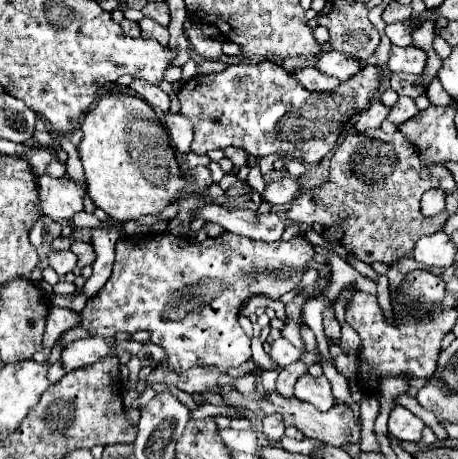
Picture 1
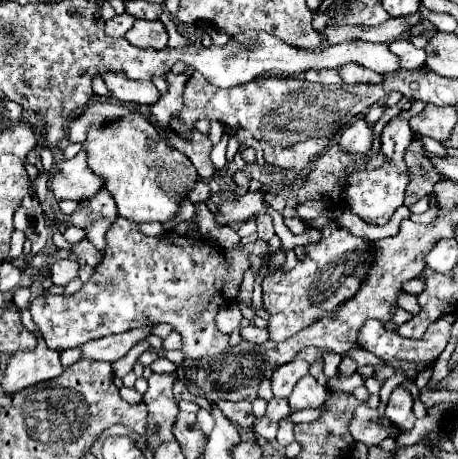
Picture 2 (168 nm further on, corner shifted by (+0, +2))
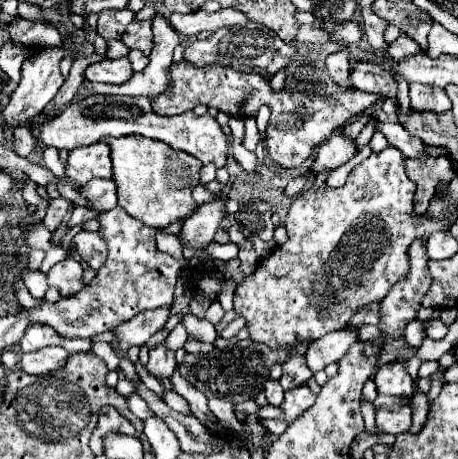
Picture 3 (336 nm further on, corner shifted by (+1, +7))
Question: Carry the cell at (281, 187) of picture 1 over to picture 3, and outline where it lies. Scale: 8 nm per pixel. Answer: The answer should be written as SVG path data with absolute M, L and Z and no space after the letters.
M225 201L205 203L197 207L197 213L193 213L193 217L187 217L183 221L179 239L185 243L185 247L205 249L211 243L215 231L219 229L221 219L225 217L223 207L225 207Z

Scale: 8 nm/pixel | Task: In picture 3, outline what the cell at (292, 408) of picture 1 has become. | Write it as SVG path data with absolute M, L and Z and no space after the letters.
M391 405L377 409L377 425L385 433L405 433L411 427L411 407L409 405Z

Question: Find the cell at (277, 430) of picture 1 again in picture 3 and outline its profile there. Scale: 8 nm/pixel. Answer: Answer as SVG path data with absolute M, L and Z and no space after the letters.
M269 379L265 383L265 395L267 395L271 405L275 405L275 407L281 405L281 401L283 401L283 387L281 387L281 383L275 381L275 379Z

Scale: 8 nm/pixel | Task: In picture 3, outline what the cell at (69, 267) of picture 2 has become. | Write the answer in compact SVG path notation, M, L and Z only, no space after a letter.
M65 259L55 267L51 267L51 271L47 273L47 283L49 287L55 287L61 297L73 297L83 289L81 275L83 275L81 263Z

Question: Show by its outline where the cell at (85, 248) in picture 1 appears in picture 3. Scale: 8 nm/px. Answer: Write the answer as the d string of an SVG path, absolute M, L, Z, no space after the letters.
M79 231L75 237L77 251L83 261L89 263L89 267L99 269L105 259L107 259L107 243L101 233L91 233L91 231Z

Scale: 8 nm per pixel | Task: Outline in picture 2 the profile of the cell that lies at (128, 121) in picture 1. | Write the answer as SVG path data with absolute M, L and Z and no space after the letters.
M132 112L106 126L90 126L84 152L88 154L88 166L112 194L118 214L134 222L166 222L198 180L186 154L170 146L142 112Z

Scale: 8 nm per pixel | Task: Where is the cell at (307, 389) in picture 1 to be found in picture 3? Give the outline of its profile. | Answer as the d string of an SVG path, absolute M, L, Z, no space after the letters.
M301 385L297 389L289 389L285 391L285 399L281 403L281 411L283 411L283 421L289 425L293 423L303 411L307 411L311 405L315 403L315 395L309 391L307 385Z

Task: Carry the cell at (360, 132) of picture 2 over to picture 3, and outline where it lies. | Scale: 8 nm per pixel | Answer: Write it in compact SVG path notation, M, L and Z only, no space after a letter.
M335 133L319 147L319 153L315 155L309 171L311 175L317 175L321 171L333 171L347 163L355 153L355 141L345 139L341 133Z

